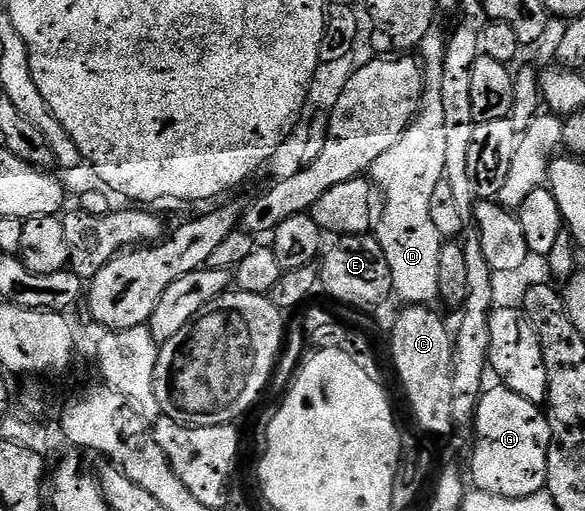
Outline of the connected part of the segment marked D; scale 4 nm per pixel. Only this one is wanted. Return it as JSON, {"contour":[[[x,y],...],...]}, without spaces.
{"contour":[[[437,19],[426,30],[419,43],[418,58],[423,70],[423,90],[420,94],[419,113],[412,120],[402,138],[369,168],[371,183],[384,196],[382,218],[377,221],[374,235],[382,246],[390,266],[392,291],[408,306],[428,306],[439,299],[439,255],[444,243],[434,222],[431,221],[430,203],[438,182],[444,179],[447,151],[445,111],[443,111],[442,79],[448,28]]]}

